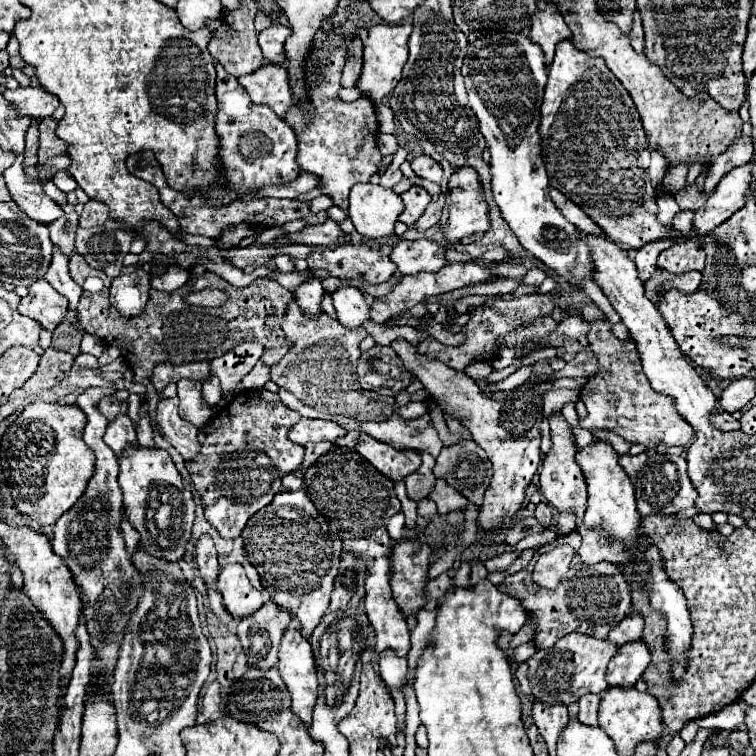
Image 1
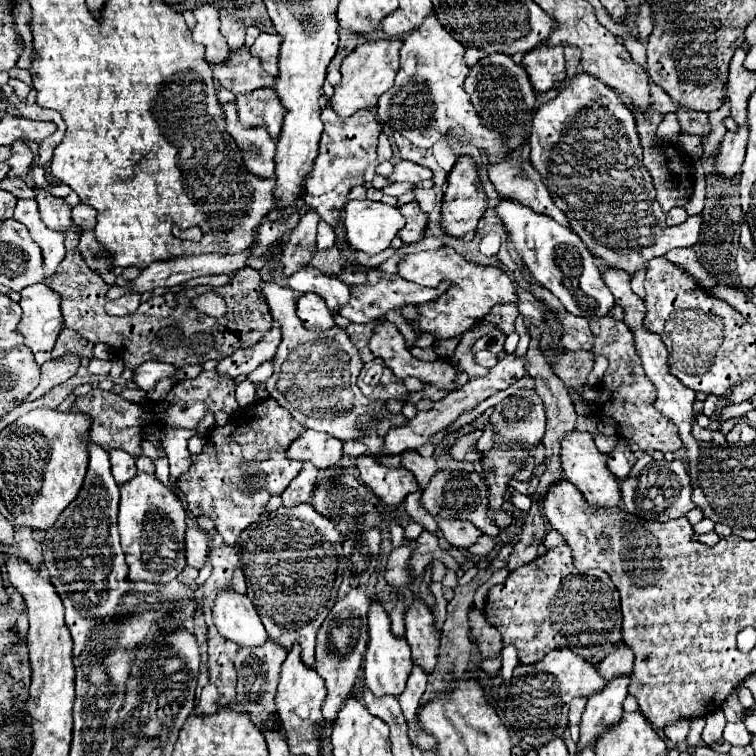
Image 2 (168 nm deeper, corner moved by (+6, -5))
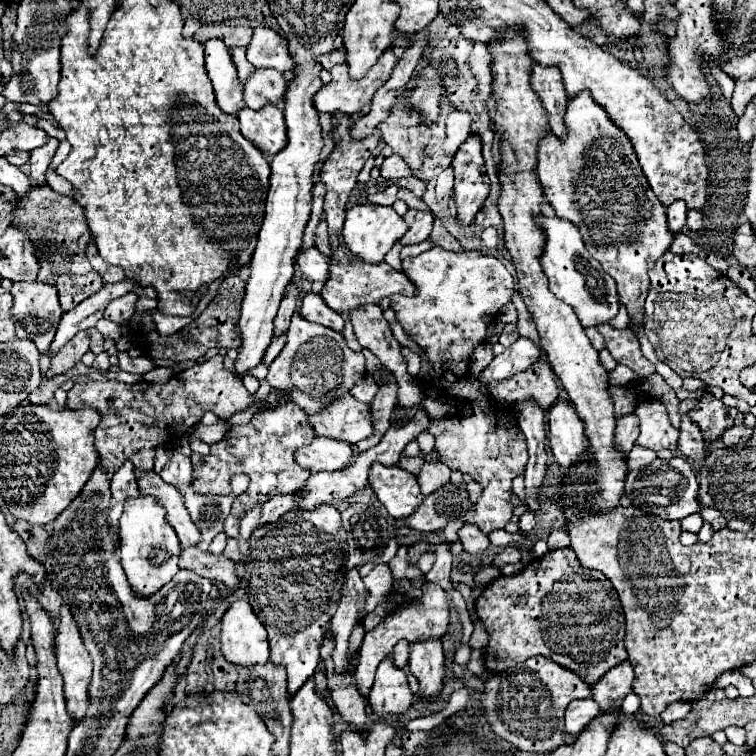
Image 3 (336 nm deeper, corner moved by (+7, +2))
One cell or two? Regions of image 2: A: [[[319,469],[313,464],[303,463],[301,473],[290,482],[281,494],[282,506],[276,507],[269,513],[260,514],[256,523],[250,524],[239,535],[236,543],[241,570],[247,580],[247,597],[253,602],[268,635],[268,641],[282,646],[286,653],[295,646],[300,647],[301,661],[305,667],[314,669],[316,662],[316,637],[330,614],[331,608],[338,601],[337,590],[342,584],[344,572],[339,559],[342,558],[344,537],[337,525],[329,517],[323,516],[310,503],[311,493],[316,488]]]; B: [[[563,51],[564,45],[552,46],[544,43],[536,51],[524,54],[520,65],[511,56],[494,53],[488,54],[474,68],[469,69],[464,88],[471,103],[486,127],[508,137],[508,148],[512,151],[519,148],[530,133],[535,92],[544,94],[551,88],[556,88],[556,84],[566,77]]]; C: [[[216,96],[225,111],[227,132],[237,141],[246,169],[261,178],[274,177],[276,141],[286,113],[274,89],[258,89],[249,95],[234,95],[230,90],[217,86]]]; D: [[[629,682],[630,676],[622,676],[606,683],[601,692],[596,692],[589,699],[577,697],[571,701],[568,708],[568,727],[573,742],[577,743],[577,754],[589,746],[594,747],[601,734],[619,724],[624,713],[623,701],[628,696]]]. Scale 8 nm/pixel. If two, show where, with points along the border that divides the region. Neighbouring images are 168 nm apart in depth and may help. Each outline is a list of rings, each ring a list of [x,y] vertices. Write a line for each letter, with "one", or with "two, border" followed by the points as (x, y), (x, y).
A: two, border (309, 503), (302, 502), (296, 505), (282, 506)
B: two, border (521, 65), (530, 85), (535, 91)
C: two, border (236, 95), (234, 104), (240, 124), (247, 128), (262, 126), (275, 141)
D: two, border (588, 699), (581, 712), (577, 743)

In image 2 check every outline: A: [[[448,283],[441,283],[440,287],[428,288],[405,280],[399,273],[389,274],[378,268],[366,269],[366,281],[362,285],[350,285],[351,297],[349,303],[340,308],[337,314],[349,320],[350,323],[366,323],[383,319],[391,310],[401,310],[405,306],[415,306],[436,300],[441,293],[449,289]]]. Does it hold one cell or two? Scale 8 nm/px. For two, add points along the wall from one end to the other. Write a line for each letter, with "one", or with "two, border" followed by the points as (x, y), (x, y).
A: one

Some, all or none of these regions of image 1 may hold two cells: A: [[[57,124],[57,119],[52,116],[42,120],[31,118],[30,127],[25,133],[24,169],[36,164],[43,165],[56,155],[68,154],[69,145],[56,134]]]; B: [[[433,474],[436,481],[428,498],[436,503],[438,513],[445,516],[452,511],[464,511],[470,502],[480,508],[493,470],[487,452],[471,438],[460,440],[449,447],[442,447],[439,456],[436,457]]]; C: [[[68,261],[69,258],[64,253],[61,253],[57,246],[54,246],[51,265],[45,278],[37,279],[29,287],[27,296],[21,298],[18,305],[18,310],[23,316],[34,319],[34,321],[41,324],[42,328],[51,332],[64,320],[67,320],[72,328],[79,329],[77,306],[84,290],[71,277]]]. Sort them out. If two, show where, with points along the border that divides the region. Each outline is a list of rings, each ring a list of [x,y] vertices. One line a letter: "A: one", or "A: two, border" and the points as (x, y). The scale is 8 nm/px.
A: two, border (40, 120), (38, 123), (38, 163)
B: two, border (436, 478), (441, 477), (469, 502)
C: two, border (43, 278), (67, 300), (66, 319)

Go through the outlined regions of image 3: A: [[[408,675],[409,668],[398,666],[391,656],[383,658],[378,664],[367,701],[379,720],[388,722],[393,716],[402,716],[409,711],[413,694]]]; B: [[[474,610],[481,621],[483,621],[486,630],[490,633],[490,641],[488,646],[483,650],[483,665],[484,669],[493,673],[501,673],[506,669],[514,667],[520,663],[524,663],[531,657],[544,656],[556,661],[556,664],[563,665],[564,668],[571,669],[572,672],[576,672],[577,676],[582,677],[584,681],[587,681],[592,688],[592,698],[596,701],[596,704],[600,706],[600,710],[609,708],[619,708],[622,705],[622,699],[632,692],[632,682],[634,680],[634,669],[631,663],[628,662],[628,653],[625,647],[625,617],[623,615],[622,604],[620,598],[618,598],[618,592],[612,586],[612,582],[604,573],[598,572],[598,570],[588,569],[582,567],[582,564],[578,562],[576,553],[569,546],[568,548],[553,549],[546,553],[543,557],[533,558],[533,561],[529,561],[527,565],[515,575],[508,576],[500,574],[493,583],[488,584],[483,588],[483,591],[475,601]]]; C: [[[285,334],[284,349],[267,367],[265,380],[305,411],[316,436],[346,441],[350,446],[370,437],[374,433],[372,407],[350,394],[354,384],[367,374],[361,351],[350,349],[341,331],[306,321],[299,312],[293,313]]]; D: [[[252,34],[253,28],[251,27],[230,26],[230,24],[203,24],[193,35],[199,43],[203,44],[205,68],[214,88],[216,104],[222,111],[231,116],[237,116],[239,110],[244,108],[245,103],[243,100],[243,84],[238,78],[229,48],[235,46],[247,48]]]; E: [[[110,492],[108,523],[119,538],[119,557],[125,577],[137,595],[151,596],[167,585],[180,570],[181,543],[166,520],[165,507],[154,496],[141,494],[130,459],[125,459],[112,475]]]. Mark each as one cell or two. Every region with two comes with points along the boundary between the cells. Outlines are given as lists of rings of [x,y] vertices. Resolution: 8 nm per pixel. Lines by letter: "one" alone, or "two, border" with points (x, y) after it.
A: one
B: two, border (626, 660), (622, 660), (612, 666), (593, 686)
C: two, border (349, 394), (338, 398), (325, 408), (309, 416)
D: two, border (203, 44), (209, 38), (215, 36), (220, 38), (229, 47)
E: two, border (141, 494), (131, 496), (123, 504), (118, 520), (118, 534)

